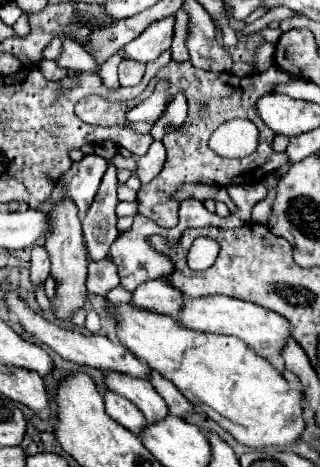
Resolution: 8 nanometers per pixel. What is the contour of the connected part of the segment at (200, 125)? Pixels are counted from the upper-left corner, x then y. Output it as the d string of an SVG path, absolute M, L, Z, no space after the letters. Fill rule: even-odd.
M172 60L168 66L164 66L158 72L158 76L153 78L146 90L135 99L121 102L120 106L120 102L112 103L100 96L92 95L81 99L76 104L75 113L88 124L104 127L126 126L126 112L149 97L154 92L159 80L166 80L170 84L168 93L176 94L182 90L186 94L188 118L186 118L182 132L170 132L162 138L168 158L166 158L162 172L150 184L140 188L140 192L138 192L138 204L140 204L138 212L140 214L152 218L162 228L174 228L178 224L178 206L180 204L176 200L170 200L170 194L174 194L180 188L180 184L184 184L184 182L202 182L202 184L216 184L216 186L252 184L252 182L260 182L272 170L284 166L286 154L276 154L270 146L276 134L270 128L266 128L266 124L262 124L260 116L254 110L256 100L264 94L270 94L270 88L276 82L292 80L290 74L286 74L284 70L278 70L276 66L268 68L268 72L264 72L264 74L250 74L246 78L238 78L238 76L228 74L228 72L220 72L220 74L206 72L206 70L194 68L190 62L180 64L180 62ZM234 118L248 118L250 122L254 122L258 132L260 132L260 144L258 144L256 152L252 152L250 156L232 160L232 158L222 158L222 156L214 154L208 148L208 138L220 124L234 120Z

